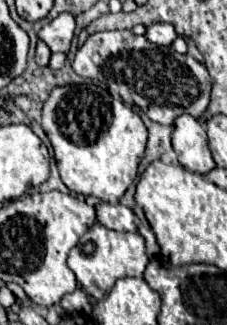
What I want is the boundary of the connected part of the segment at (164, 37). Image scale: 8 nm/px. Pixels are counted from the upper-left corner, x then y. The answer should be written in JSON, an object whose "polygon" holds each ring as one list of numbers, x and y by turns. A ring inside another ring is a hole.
{"polygon":[[158,22,158,24,152,24,152,26,148,28,146,38,150,38,150,42,154,42,154,44,158,44,158,46,170,46,170,44,178,38,178,34,176,34,176,30,174,30,172,24,168,24,168,22]]}

